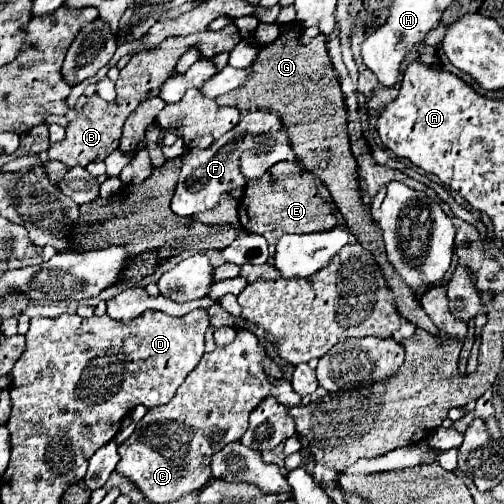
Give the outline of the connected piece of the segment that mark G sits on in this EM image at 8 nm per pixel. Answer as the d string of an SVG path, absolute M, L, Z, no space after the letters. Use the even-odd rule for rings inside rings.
M299 24L283 26L281 34L275 42L259 46L257 60L249 68L249 80L225 96L217 96L215 100L221 106L235 106L239 110L253 110L253 108L269 108L277 112L287 126L301 124L301 138L293 138L293 152L297 160L313 172L331 192L333 202L337 204L339 212L343 214L345 226L349 232L357 238L357 242L367 248L373 258L377 260L379 268L383 270L385 282L389 284L389 290L393 292L397 312L409 320L413 326L427 330L429 334L439 334L435 324L427 318L425 310L421 308L419 300L413 296L413 292L407 288L407 284L397 276L393 266L389 264L385 256L385 246L381 238L381 230L371 218L369 212L365 212L365 206L359 196L359 182L357 182L357 164L349 148L349 134L347 134L347 110L343 102L341 84L337 80L337 70L333 68L325 36L315 36L309 44L301 42L303 28ZM321 168L321 170L319 170Z

